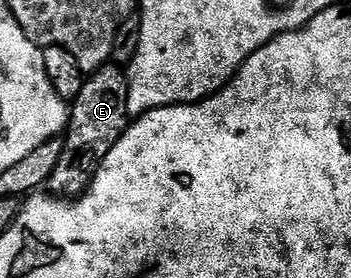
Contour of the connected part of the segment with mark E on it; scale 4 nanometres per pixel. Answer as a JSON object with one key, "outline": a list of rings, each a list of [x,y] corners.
{"outline":[[[109,62],[85,79],[82,94],[71,101],[62,158],[54,174],[50,174],[47,191],[61,198],[83,196],[84,191],[92,185],[92,175],[106,154],[114,150],[118,138],[122,138],[129,123],[128,77],[123,67]]]}

